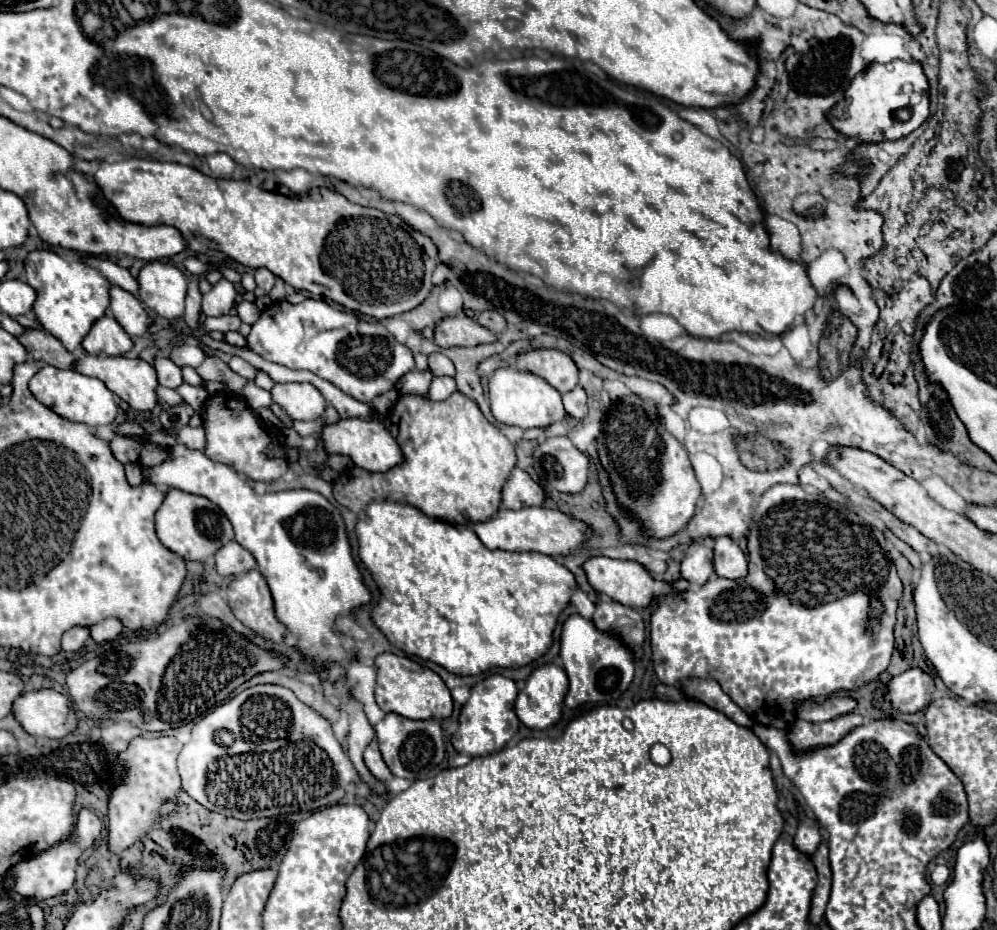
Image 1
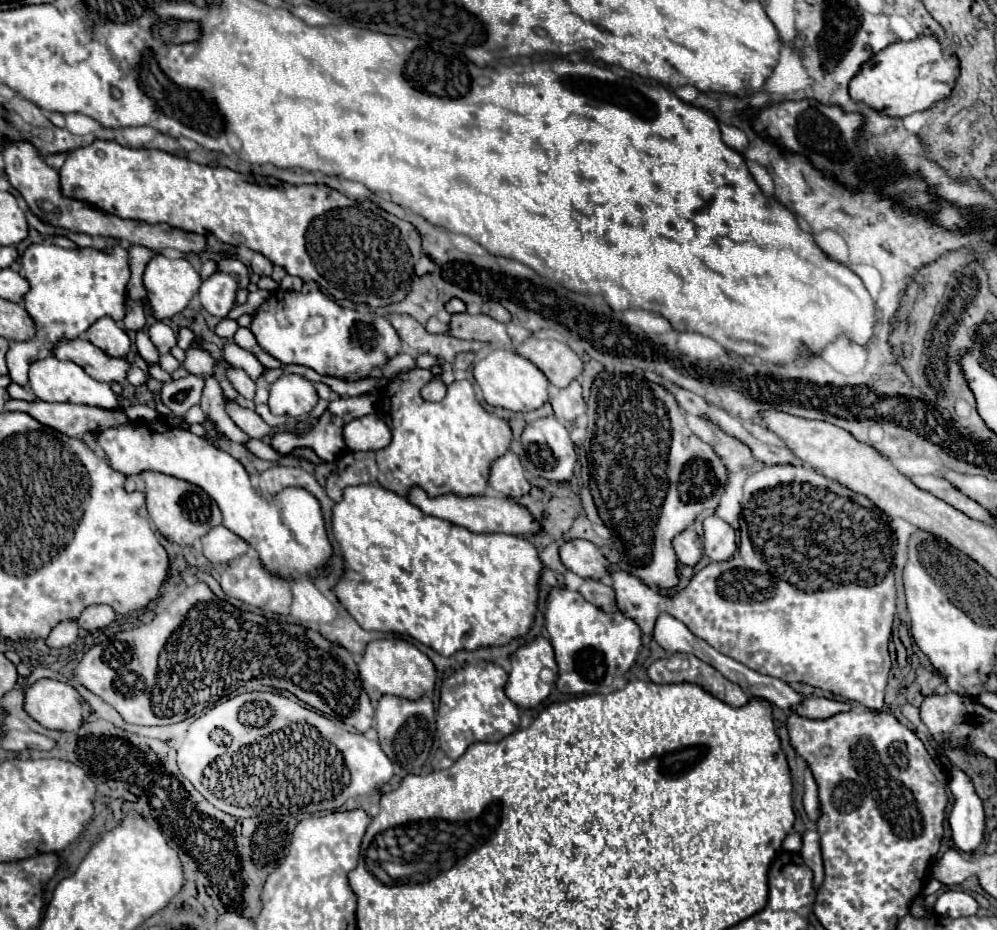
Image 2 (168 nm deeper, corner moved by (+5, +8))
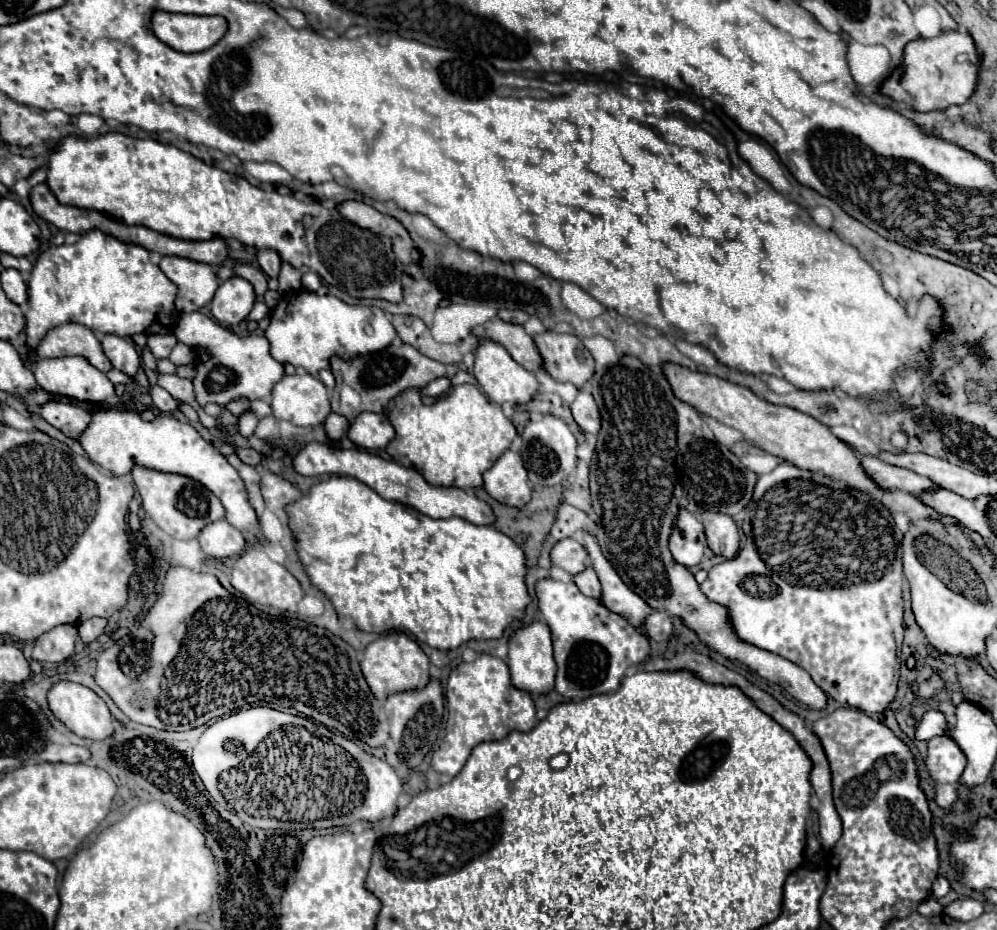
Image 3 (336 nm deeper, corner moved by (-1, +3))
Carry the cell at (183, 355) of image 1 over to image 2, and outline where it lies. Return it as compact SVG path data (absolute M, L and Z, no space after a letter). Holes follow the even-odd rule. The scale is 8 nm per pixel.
M157 322L157 324L153 324L153 326L149 328L149 338L151 338L151 342L157 346L159 354L171 352L171 348L177 344L175 332L173 332L169 326L165 326L163 322Z

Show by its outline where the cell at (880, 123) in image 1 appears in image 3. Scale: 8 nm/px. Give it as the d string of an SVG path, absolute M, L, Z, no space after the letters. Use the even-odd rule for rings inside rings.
M945 31L933 39L915 39L907 45L903 59L903 75L899 85L887 81L883 93L895 101L911 103L917 111L935 111L949 105L963 105L977 87L981 59L977 55L975 41L969 33Z

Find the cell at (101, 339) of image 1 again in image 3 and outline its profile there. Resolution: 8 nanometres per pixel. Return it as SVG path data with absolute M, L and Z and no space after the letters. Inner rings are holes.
M105 335L103 337L103 351L115 369L123 371L129 377L135 377L135 373L141 365L141 357L139 357L133 343L129 343L127 339L117 337L117 335Z

